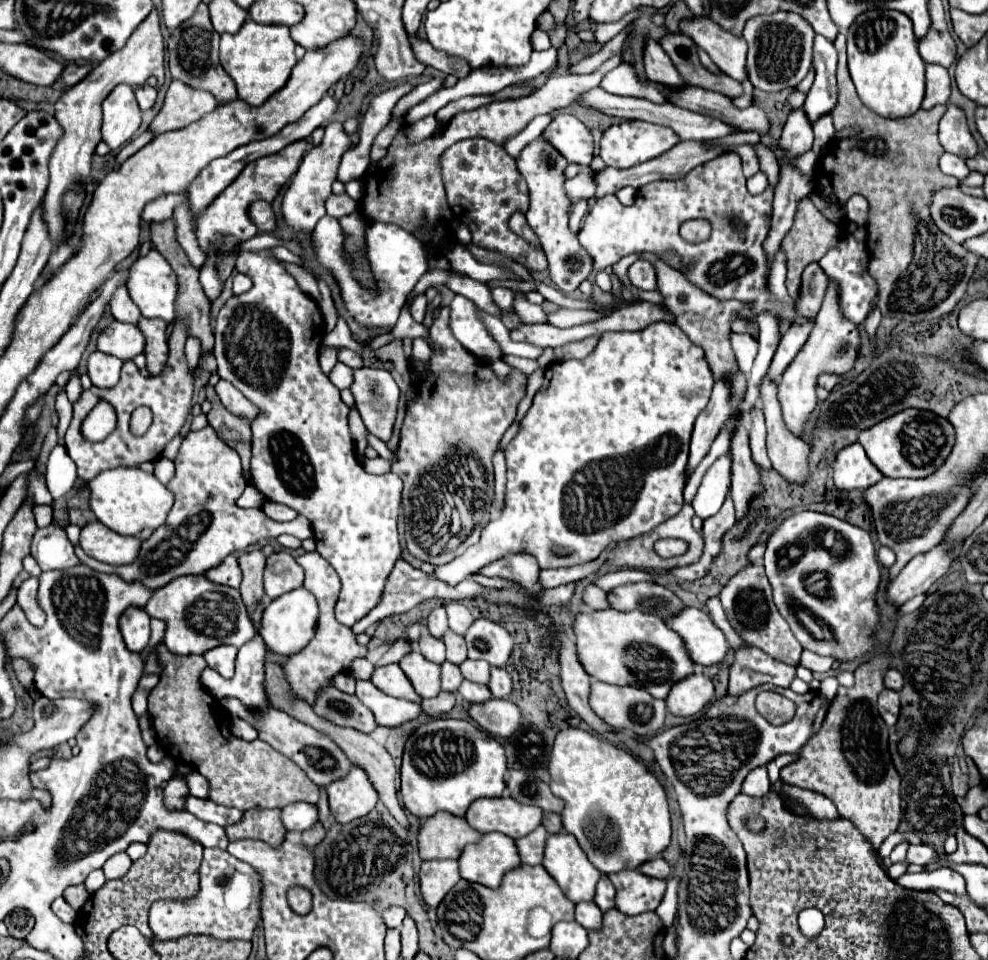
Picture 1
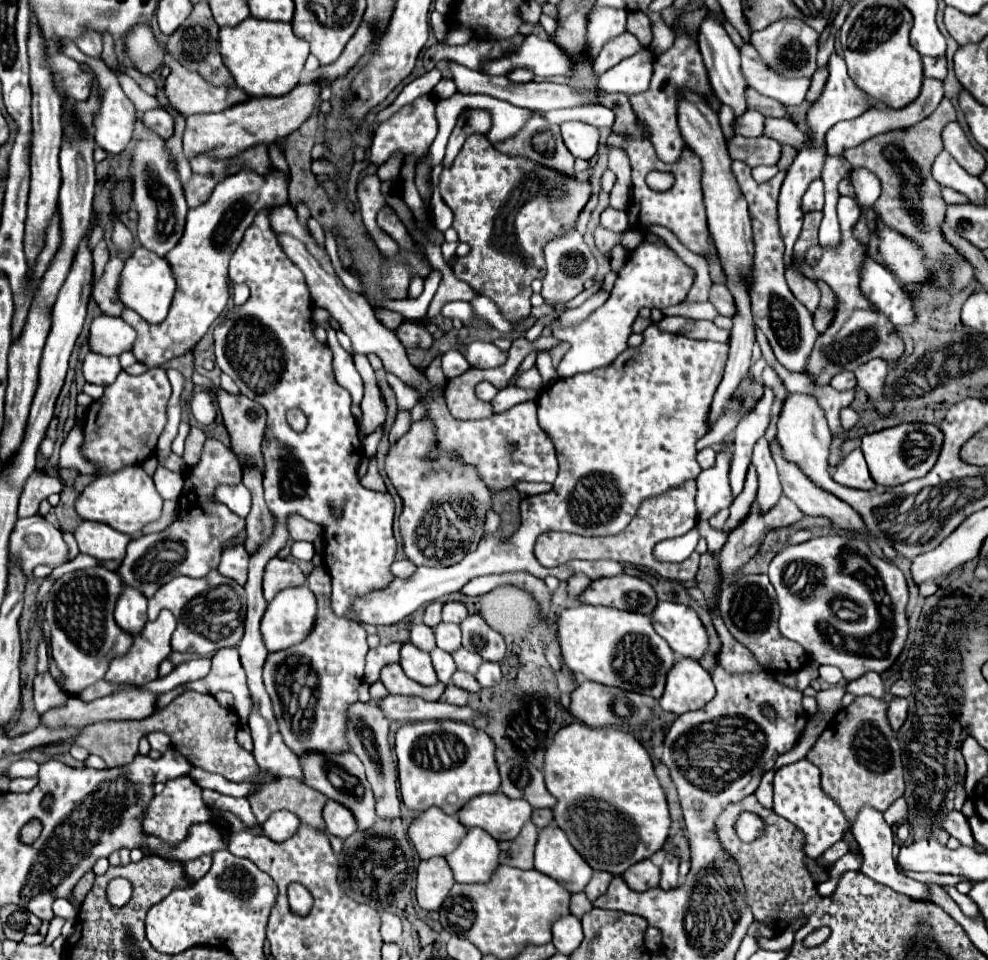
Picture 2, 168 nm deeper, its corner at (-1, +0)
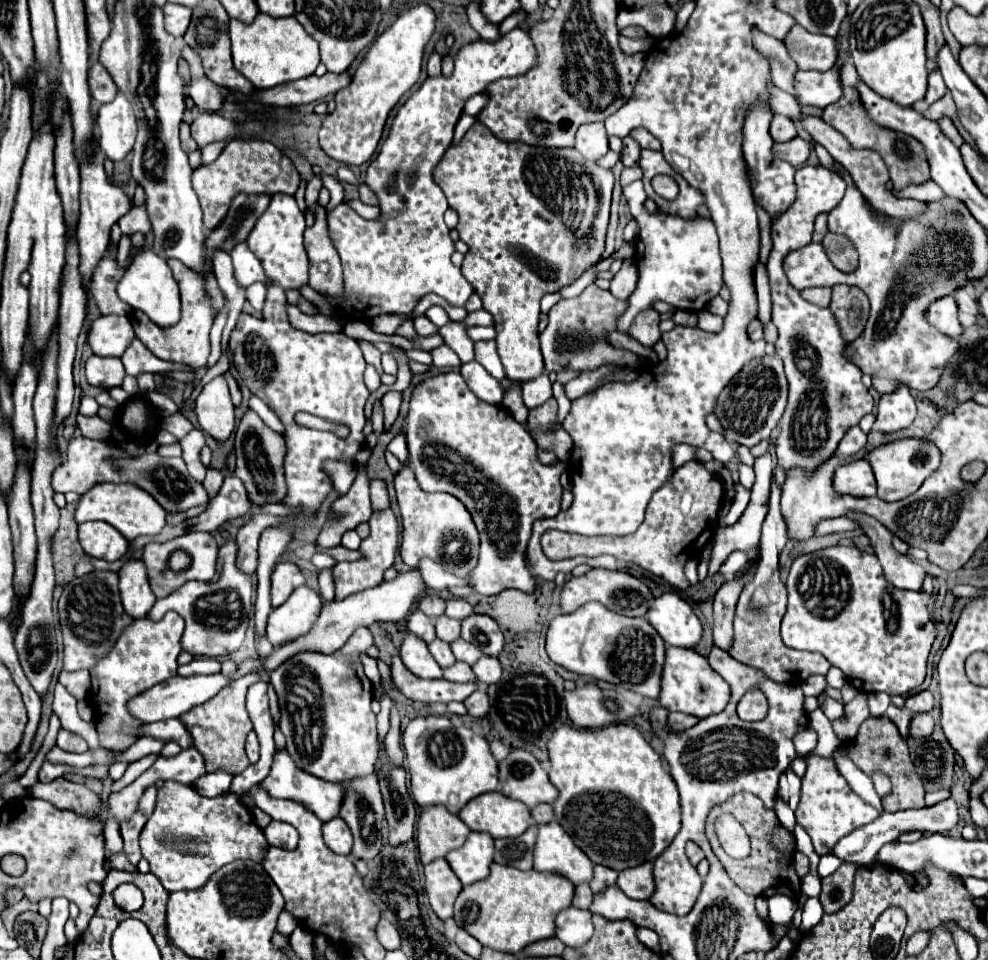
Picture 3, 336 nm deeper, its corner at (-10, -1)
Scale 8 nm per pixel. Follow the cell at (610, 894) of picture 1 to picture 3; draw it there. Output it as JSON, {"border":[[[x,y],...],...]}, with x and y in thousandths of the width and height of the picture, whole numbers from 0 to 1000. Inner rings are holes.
{"border":[[[602,902],[602,915],[600,915],[600,919],[596,923],[604,931],[604,929],[620,923],[622,919],[624,919],[624,908],[622,906],[616,906],[612,902]]]}

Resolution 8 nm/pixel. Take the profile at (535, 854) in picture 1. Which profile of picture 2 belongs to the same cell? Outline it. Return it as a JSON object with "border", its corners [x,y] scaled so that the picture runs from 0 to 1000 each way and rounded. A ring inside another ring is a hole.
{"border":[[[534,855],[524,872],[516,876],[506,876],[506,901],[522,903],[522,905],[538,905],[540,903],[540,880],[545,872],[545,861]]]}

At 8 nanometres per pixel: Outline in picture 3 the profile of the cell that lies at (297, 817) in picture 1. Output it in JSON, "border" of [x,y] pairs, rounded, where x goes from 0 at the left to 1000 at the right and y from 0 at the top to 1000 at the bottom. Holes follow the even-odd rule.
{"border":[[[274,854],[274,858],[266,867],[268,867],[268,873],[274,881],[282,881],[288,885],[297,885],[303,875],[301,863],[297,863],[290,856],[282,856],[282,854]]]}

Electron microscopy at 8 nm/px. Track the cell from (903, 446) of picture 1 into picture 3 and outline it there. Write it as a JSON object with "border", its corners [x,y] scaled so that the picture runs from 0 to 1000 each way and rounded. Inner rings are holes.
{"border":[[[912,456],[882,469],[878,473],[878,479],[882,481],[884,494],[888,498],[888,517],[892,521],[904,523],[928,513],[934,500],[940,498],[950,488],[952,471],[944,460],[938,460],[936,456]]]}

